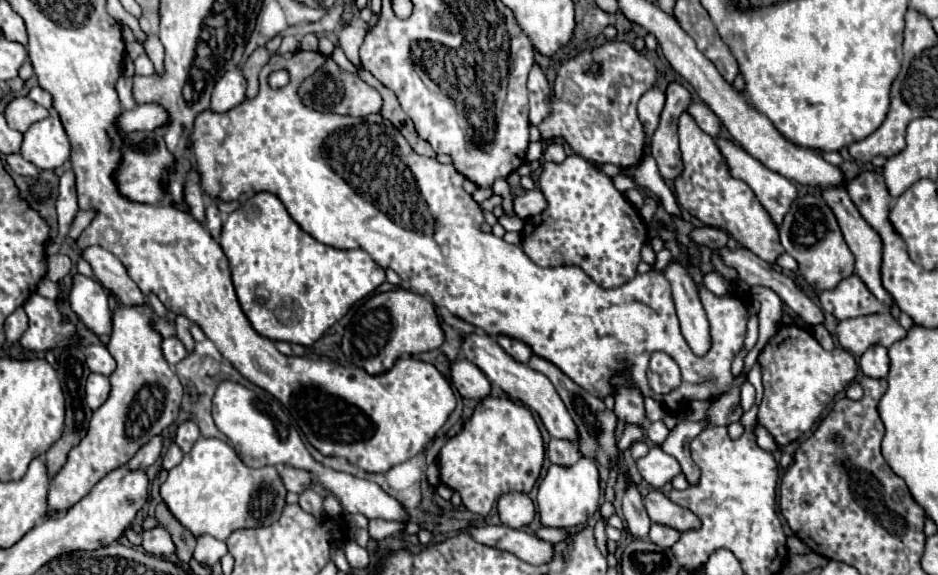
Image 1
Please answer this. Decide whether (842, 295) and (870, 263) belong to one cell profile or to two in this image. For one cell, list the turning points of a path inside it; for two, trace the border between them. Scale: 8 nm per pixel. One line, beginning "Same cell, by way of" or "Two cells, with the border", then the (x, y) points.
Two cells, with the border (855, 274), (858, 274), (858, 277), (862, 279), (866, 287), (870, 288), (876, 299), (889, 308)

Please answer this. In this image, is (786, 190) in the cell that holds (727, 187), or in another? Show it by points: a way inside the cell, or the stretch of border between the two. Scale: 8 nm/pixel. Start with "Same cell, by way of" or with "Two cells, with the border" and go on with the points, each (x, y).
Two cells, with the border (727, 168), (730, 170), (733, 178), (741, 179), (750, 186), (750, 189), (754, 191), (756, 197), (760, 200), (762, 207), (766, 209)

